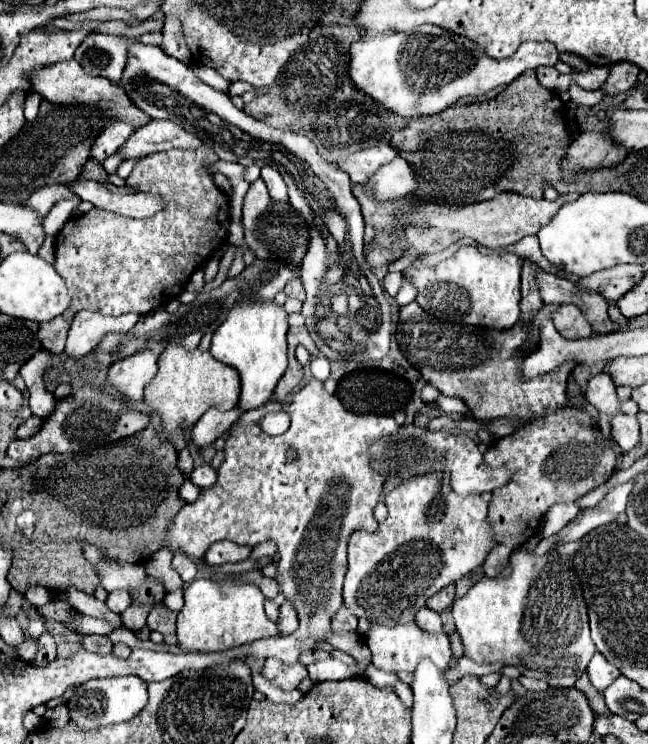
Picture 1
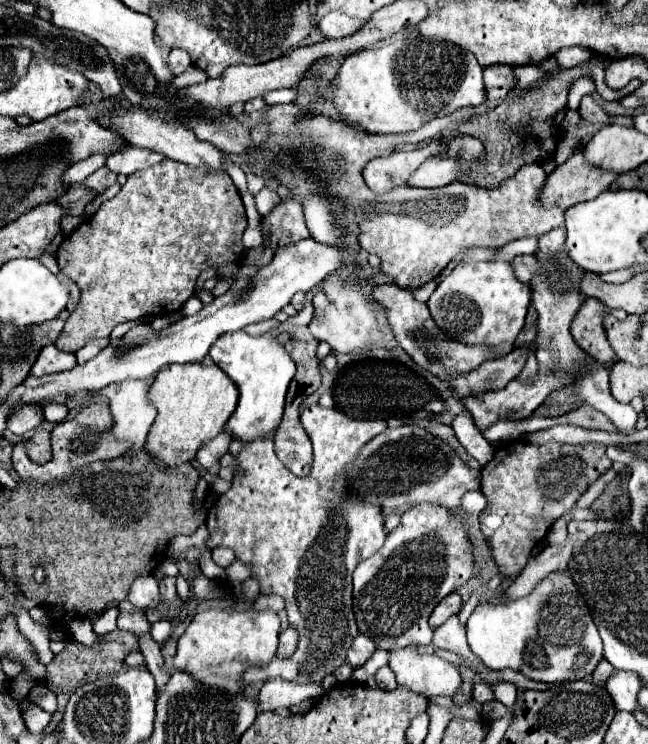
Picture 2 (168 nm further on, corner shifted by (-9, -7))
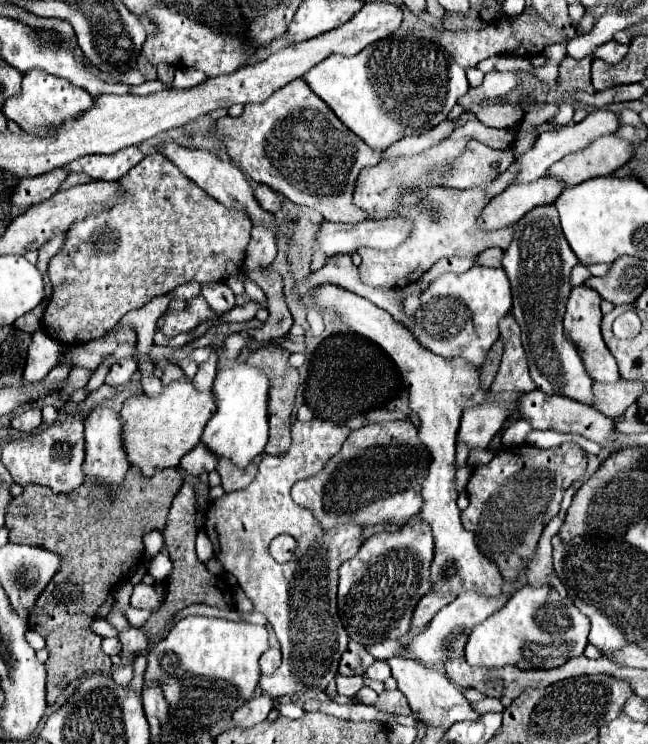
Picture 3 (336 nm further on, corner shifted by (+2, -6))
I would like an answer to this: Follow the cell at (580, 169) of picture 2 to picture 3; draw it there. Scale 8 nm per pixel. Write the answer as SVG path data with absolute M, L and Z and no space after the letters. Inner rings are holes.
M547 176L531 184L511 184L483 208L477 224L483 230L499 230L511 226L533 206L553 204L563 190L563 182Z

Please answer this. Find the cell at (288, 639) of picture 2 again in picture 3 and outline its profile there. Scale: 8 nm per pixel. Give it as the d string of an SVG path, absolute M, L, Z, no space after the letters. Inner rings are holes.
M269 648L261 658L259 658L259 666L261 666L261 674L273 674L281 664L281 650L277 648Z

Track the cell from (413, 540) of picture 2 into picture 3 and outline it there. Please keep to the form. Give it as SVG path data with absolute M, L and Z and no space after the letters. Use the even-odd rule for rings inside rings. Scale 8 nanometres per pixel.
M425 522L397 530L379 532L361 544L355 558L339 568L337 610L349 638L369 646L387 638L399 640L409 632L411 614L423 594L431 590L429 562L433 560L433 534Z

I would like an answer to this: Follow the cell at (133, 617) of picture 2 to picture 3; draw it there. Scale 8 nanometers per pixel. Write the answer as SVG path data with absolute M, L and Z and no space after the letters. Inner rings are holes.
M129 628L125 632L119 632L119 640L123 644L121 658L135 658L139 652L147 648L147 638L141 634L139 628Z

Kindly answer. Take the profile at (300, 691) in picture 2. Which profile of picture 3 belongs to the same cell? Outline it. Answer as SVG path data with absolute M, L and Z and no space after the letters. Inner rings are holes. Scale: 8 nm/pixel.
M261 694L257 698L251 698L249 702L245 702L245 706L241 710L233 712L233 724L237 728L251 728L267 718L273 704L275 704L275 700L269 698L269 694Z

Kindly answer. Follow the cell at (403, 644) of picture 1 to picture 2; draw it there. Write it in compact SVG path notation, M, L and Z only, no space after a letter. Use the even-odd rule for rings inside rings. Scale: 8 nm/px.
M410 643L402 649L390 649L390 669L394 671L396 675L396 683L398 685L404 685L408 687L410 691L414 693L420 693L424 697L436 697L436 695L450 695L454 697L458 691L460 691L460 673L458 673L458 667L452 665L450 661L438 657L436 653L420 653L418 651L420 645L416 643Z

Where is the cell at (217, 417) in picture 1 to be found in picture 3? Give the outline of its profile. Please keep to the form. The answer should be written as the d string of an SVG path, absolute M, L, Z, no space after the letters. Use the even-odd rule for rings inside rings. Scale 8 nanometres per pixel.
M199 444L193 452L189 452L189 454L185 454L185 456L181 458L181 468L183 468L187 474L191 474L191 476L199 476L199 474L203 474L203 472L215 470L217 462L219 462L217 456L211 454L203 444Z

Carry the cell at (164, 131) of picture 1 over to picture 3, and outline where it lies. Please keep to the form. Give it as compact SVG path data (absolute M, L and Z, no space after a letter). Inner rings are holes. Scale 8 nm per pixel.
M129 146L125 150L119 150L117 154L81 156L69 162L65 170L87 174L93 180L119 180L141 160L143 160L143 152L137 146Z

